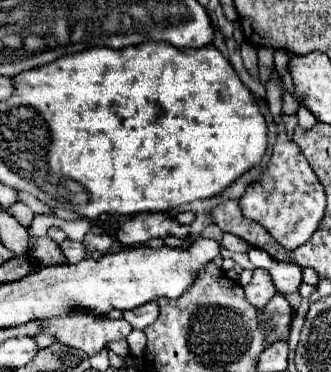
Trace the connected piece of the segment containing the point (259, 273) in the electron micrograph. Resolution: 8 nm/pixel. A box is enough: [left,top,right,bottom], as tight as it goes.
[244,268,277,308]

